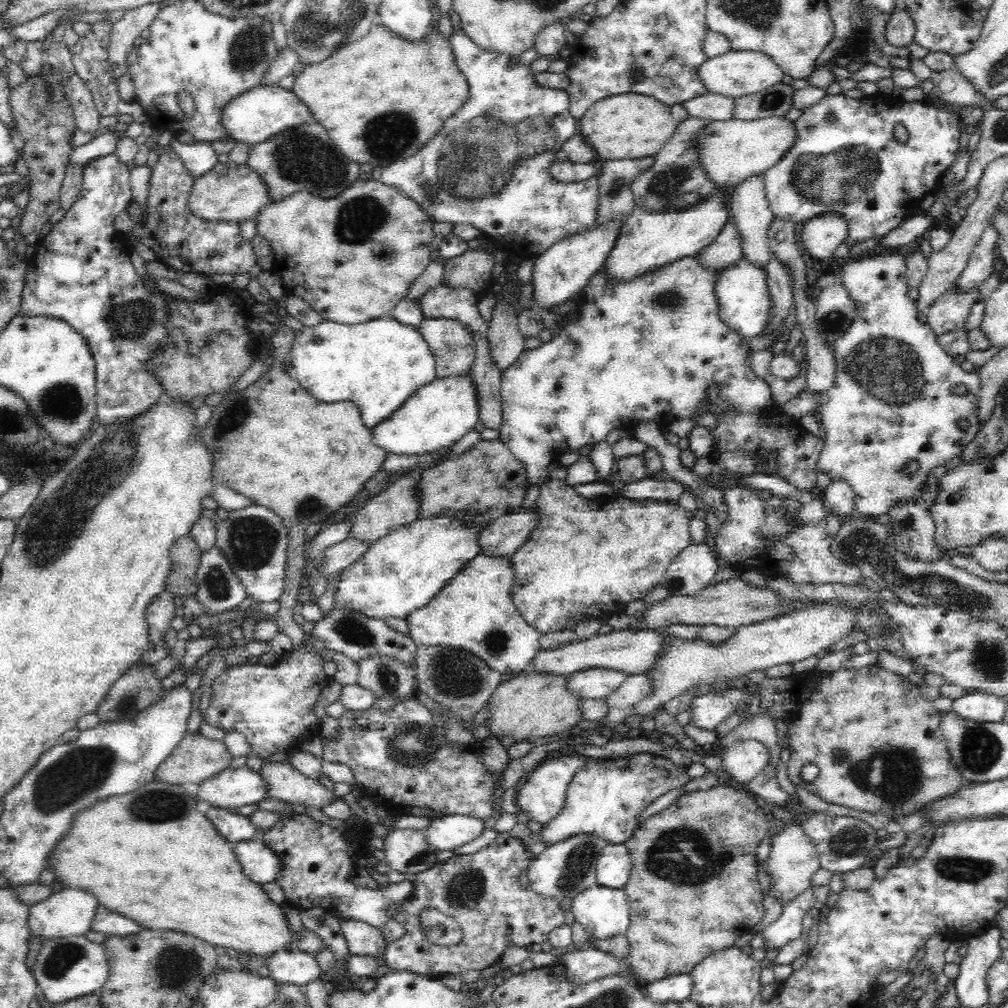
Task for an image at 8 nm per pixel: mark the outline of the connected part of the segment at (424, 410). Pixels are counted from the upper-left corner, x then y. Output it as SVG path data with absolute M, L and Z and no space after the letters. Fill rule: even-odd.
M470 373L434 380L417 390L388 419L372 428L374 441L390 454L430 454L452 446L480 420L479 394Z

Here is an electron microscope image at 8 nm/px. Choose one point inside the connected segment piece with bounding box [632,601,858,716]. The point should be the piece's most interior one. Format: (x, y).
(793, 636)

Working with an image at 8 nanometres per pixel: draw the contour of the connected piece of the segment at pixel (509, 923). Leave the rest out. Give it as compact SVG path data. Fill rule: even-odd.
M509 832L498 833L496 840L482 848L479 852L465 856L455 855L448 858L444 863L437 863L433 868L428 868L425 872L420 872L414 876L413 892L407 899L404 906L406 917L414 916L414 928L418 928L418 912L424 909L436 909L454 921L460 922L464 940L456 946L434 946L426 940L422 930L408 930L399 939L388 942L380 959L390 972L408 971L420 975L440 977L449 974L462 975L470 970L480 970L489 968L500 961L502 952L508 946L526 947L530 944L542 943L547 940L551 930L566 924L567 916L561 909L556 899L542 897L536 892L522 892L518 884L518 876L522 870L526 870L530 864L530 856L524 848L524 844L516 838L512 838Z

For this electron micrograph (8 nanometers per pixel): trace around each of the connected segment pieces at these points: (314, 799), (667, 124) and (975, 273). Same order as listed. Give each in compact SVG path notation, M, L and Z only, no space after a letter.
M264 762L259 770L267 788L267 796L306 808L322 808L336 797L318 779L306 776L291 764Z
M614 95L600 99L579 118L579 130L587 144L602 160L639 159L656 156L670 140L678 123L670 115L670 107L653 96Z
M990 223L986 227L986 230L982 232L978 244L972 250L966 268L956 279L954 285L957 288L978 288L994 272L994 248L997 247L996 240L998 240L997 230Z

